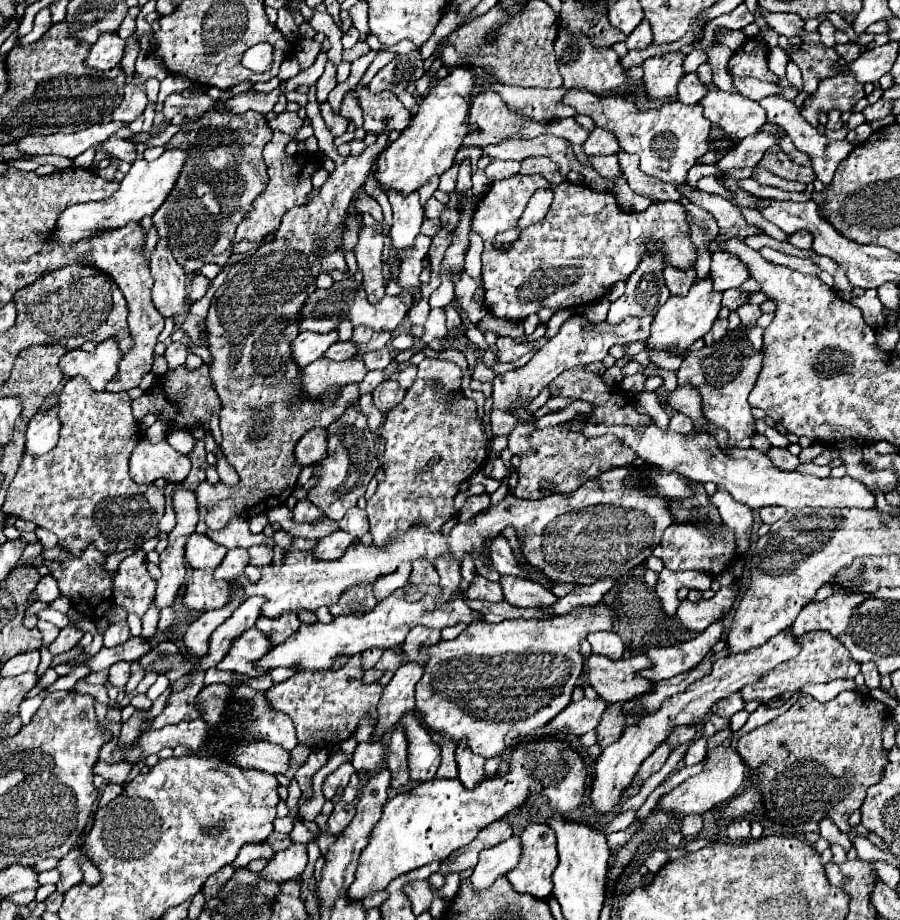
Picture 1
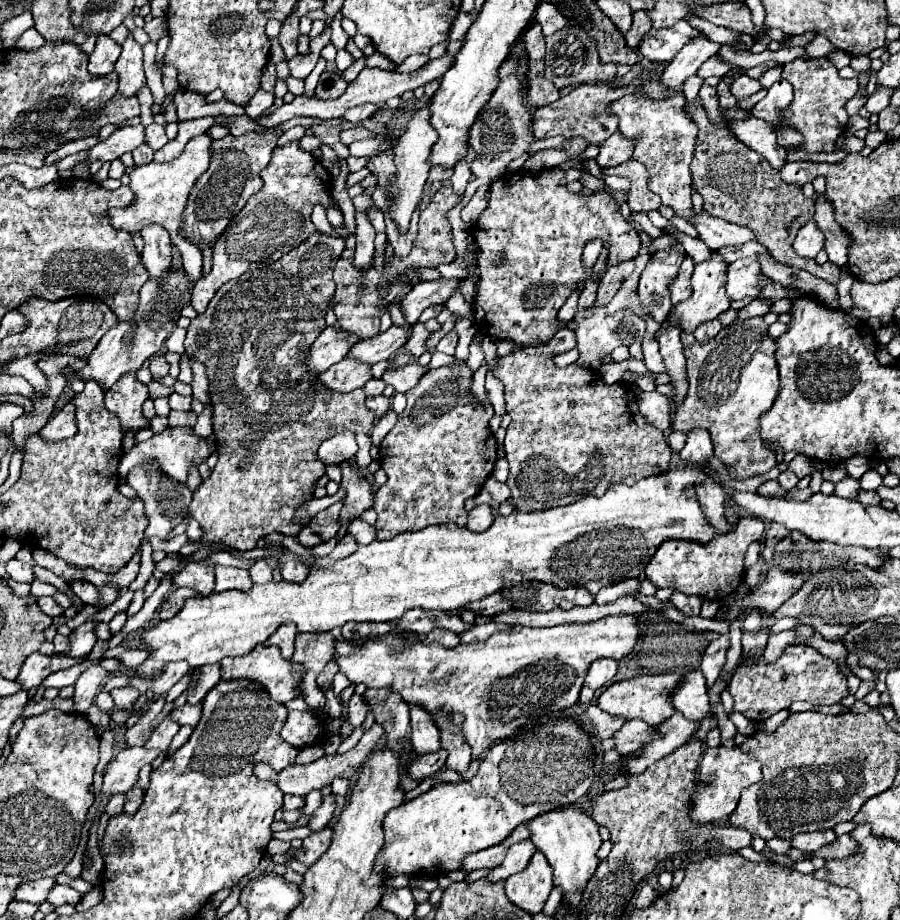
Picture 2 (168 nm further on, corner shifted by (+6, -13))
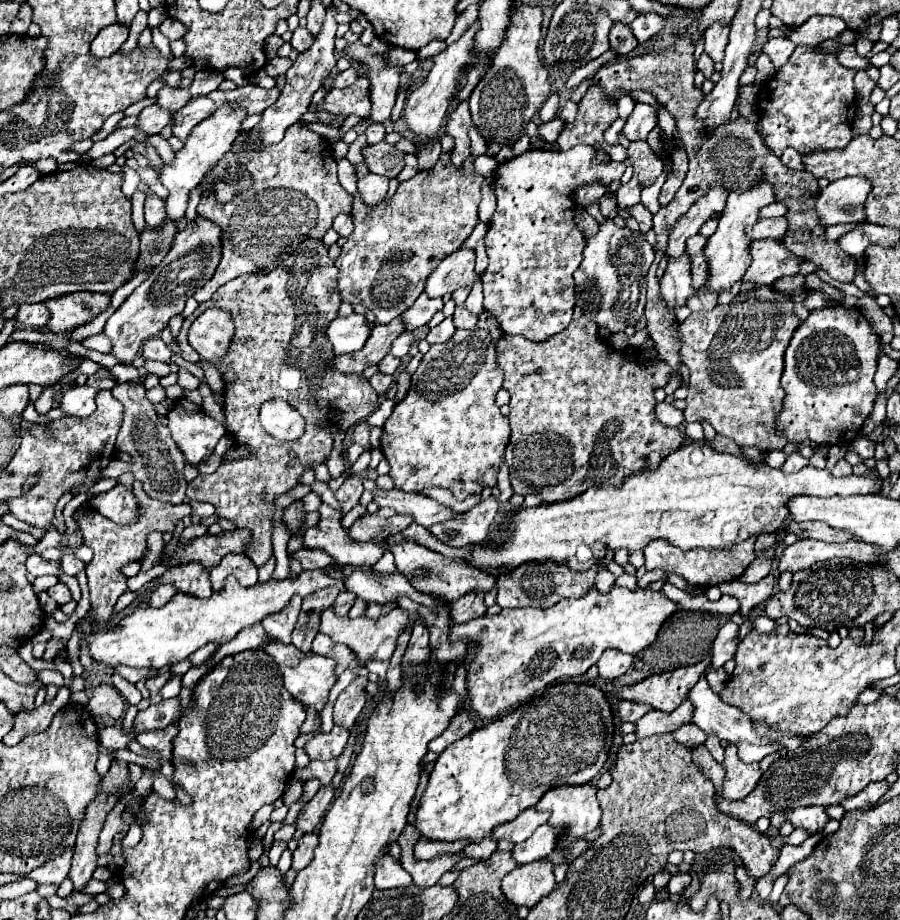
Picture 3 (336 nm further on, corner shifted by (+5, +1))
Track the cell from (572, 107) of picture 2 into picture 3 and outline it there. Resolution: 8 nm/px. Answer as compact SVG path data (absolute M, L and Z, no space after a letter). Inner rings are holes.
M688 38L676 40L676 44L660 54L646 54L646 56L636 56L636 58L622 58L614 64L602 66L594 76L592 76L592 86L600 86L602 92L606 94L606 98L612 102L616 102L616 90L646 90L650 94L654 94L664 106L666 110L672 114L672 118L678 124L678 136L684 142L686 154L688 154L688 174L680 186L680 190L676 192L674 200L666 206L662 206L656 214L654 214L654 232L658 234L658 252L656 252L656 260L648 272L648 284L646 284L646 322L648 322L648 332L650 338L656 344L656 352L658 356L668 362L670 368L678 370L680 364L680 356L678 356L678 348L680 342L676 342L676 330L678 326L672 326L672 322L668 322L668 314L664 314L664 306L660 306L660 294L656 290L656 268L660 258L664 256L664 246L666 246L666 236L668 236L668 226L672 226L684 212L690 210L690 206L702 198L704 194L708 194L708 190L714 184L722 184L726 192L746 192L750 188L754 188L758 182L768 182L774 188L776 194L776 202L782 202L788 206L788 212L784 214L788 220L788 232L782 238L782 244L786 250L790 250L792 254L800 256L802 260L806 258L808 262L814 262L818 268L822 268L824 272L828 272L828 276L832 280L838 282L852 282L854 272L856 272L856 260L848 258L848 254L844 254L840 250L840 246L836 242L828 242L824 236L824 226L820 226L816 214L814 214L814 202L818 198L818 182L812 174L808 174L806 170L790 170L786 168L780 158L764 144L764 138L758 132L758 124L756 122L748 122L744 116L738 116L734 120L728 120L720 126L716 126L710 132L706 130L706 120L696 116L698 106L704 102L706 94L702 88L698 88L694 84L694 62L692 62L692 54L694 54L694 46Z

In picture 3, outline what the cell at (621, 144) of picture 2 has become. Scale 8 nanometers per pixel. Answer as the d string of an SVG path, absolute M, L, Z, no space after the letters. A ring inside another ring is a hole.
M636 104L632 114L628 116L622 134L634 142L634 140L646 140L650 130L658 124L656 110L650 104Z

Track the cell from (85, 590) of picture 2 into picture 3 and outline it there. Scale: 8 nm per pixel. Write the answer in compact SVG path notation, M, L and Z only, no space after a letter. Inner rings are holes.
M66 552L66 554L62 556L62 568L64 568L64 572L66 572L68 576L76 576L80 570L86 568L86 564L84 564L82 560L78 560L72 552Z

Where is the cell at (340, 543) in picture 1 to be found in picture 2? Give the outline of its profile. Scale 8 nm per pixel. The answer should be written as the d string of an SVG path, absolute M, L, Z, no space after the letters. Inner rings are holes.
M347 534L337 546L335 546L335 550L329 554L329 558L333 558L333 560L339 560L339 558L347 558L351 552L355 552L355 548L357 548L357 542L355 542L355 538L351 536L351 534Z

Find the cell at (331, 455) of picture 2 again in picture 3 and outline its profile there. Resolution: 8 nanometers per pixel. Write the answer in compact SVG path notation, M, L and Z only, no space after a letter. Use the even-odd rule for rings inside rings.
M360 422L354 432L352 432L352 442L368 448L370 446L370 436L368 436L368 424L366 422Z

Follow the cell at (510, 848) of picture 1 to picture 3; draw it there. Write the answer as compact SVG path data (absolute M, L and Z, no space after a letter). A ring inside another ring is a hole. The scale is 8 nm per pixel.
M542 824L528 840L514 846L512 858L518 864L528 864L546 858L554 850L554 846L556 846L556 830L552 830L552 826L548 824Z

